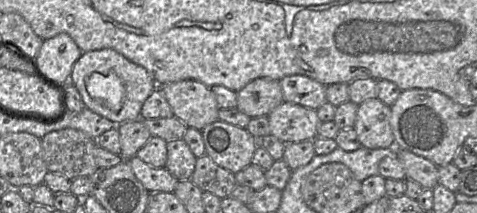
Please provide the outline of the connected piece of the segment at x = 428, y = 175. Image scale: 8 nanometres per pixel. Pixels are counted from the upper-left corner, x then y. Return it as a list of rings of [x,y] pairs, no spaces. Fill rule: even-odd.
[[[397,149],[397,155],[405,167],[407,179],[417,181],[425,189],[439,184],[439,167],[433,162],[406,149]]]

